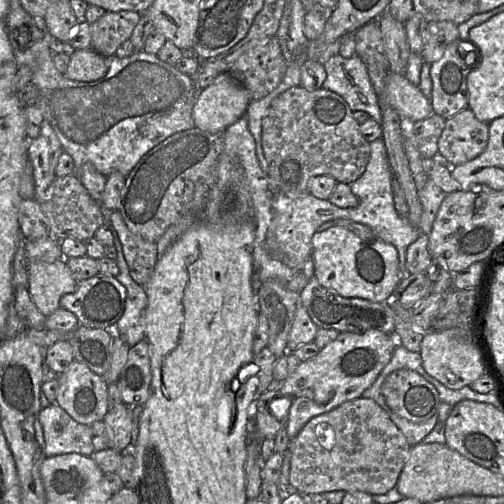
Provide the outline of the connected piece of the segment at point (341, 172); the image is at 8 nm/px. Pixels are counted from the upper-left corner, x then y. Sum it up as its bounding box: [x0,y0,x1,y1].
[262,85,370,193]

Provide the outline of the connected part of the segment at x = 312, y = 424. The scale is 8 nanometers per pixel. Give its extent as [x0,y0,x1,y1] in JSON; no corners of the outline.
[289,397,411,494]

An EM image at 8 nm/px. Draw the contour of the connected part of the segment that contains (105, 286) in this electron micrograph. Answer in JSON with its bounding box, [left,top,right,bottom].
[60,273,126,330]

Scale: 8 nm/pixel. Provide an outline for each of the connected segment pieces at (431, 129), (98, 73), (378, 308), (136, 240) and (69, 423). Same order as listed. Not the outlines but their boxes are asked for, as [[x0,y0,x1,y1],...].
[[404,113,446,158],[66,49,108,82],[299,276,395,335],[109,211,158,286],[38,404,94,457]]

